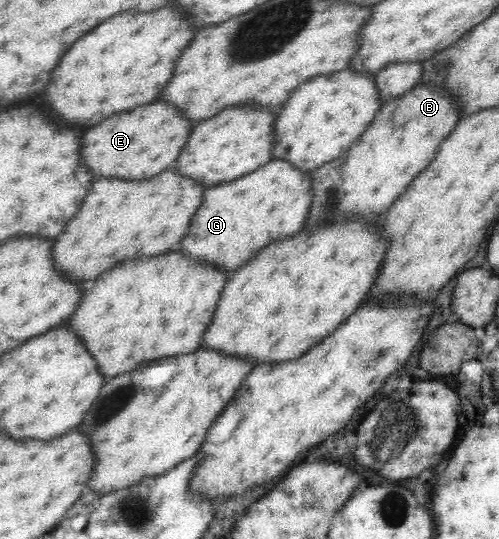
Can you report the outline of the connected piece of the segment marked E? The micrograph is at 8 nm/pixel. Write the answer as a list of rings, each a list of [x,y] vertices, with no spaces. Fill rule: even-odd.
[[[156,102],[159,104],[113,116],[83,134],[83,164],[95,172],[95,178],[119,176],[127,181],[146,181],[173,167],[195,124],[169,103]]]

